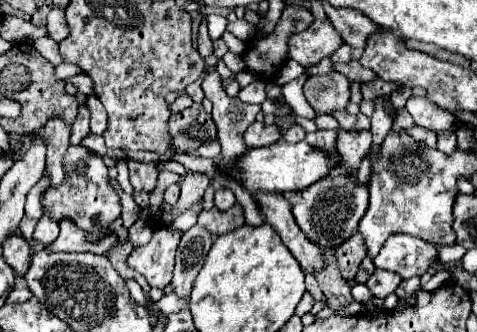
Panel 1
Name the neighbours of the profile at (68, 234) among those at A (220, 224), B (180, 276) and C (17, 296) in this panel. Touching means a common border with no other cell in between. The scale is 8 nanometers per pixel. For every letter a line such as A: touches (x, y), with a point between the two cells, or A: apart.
A: apart
B: apart
C: apart

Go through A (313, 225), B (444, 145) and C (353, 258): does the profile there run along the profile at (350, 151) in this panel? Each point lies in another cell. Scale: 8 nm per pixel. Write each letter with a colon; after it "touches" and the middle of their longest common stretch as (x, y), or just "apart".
A: touches (346, 171)
B: apart
C: apart

